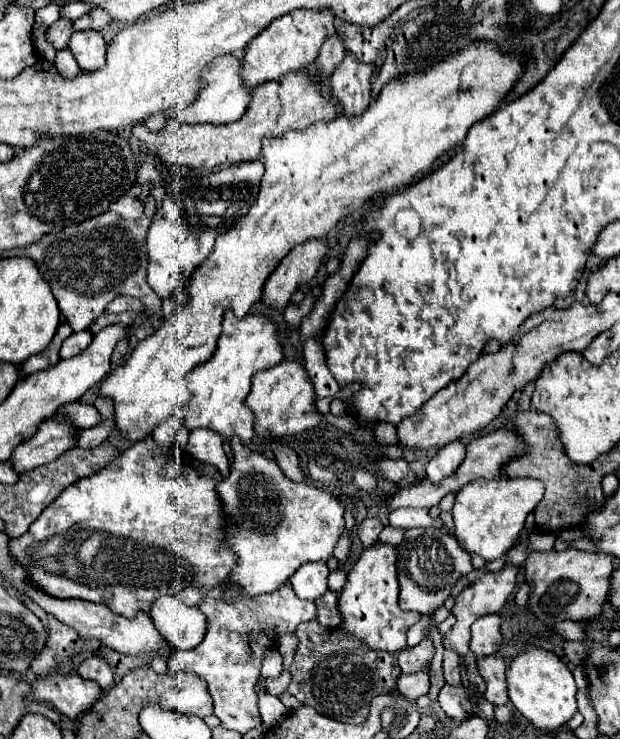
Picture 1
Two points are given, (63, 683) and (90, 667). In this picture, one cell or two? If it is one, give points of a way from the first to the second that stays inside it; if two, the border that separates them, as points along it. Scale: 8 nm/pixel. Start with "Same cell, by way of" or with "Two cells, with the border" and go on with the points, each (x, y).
Two cells, with the border (72, 671), (75, 673), (75, 676), (84, 678), (86, 681), (97, 682), (97, 684), (99, 684), (104, 693)

